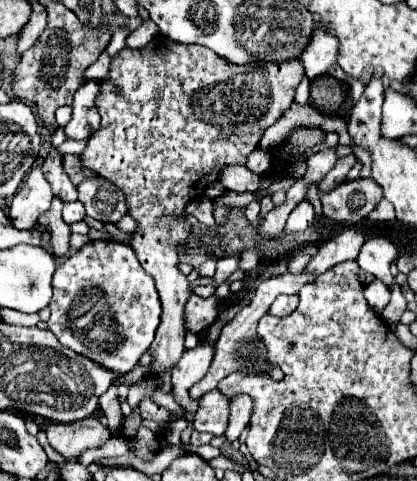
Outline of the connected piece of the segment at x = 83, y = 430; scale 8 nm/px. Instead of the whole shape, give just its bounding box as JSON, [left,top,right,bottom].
[45,417,113,457]

